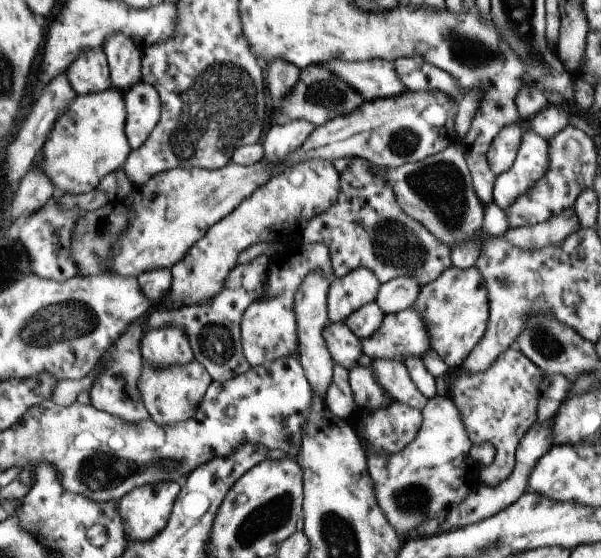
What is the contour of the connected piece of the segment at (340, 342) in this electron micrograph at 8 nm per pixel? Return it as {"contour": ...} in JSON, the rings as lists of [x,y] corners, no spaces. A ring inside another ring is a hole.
{"contour":[[[344,322],[327,323],[321,334],[333,363],[344,367],[346,371],[356,366],[356,361],[362,353],[360,340],[344,325]]]}

